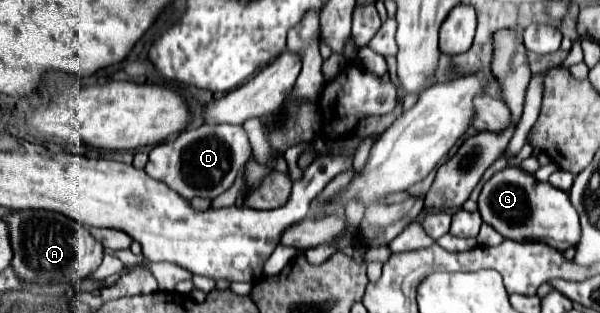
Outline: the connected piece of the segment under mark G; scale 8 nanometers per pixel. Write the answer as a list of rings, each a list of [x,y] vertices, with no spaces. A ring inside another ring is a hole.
[[[504,168],[502,172],[494,174],[480,192],[478,208],[482,220],[508,240],[544,242],[560,252],[570,246],[578,246],[582,228],[578,212],[570,204],[568,192],[558,190],[548,182],[538,182],[532,174],[520,168]]]

